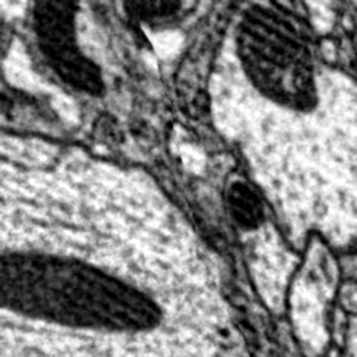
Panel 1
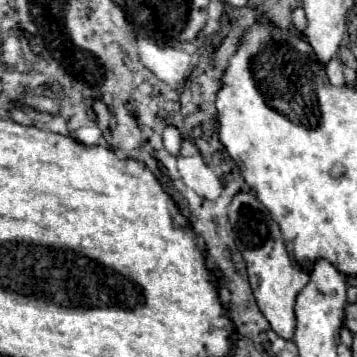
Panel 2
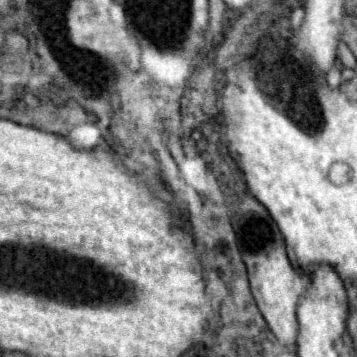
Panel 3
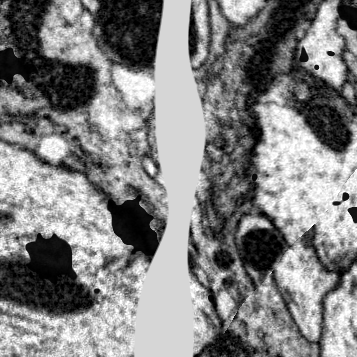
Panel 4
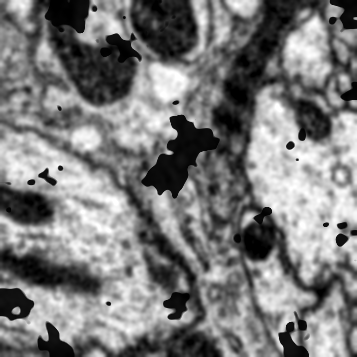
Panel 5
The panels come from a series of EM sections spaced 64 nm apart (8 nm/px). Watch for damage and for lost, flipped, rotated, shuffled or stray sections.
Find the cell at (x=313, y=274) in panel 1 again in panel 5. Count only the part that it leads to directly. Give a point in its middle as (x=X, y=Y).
(x=326, y=330)

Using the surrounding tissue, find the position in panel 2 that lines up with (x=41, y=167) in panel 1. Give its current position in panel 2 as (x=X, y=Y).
(x=36, y=153)

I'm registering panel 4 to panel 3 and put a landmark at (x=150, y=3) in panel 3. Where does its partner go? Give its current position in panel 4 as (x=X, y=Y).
(x=121, y=14)

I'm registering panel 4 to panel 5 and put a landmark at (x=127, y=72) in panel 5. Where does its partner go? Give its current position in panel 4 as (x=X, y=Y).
(x=95, y=83)

